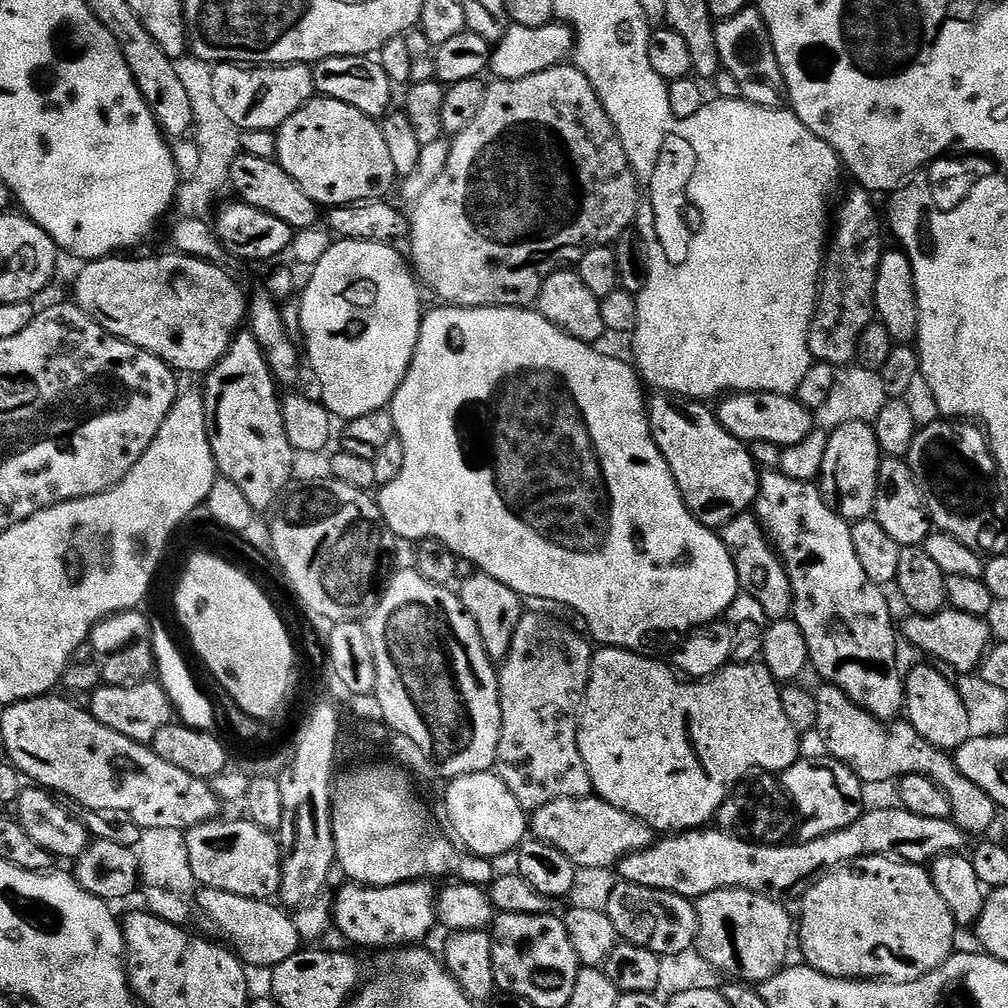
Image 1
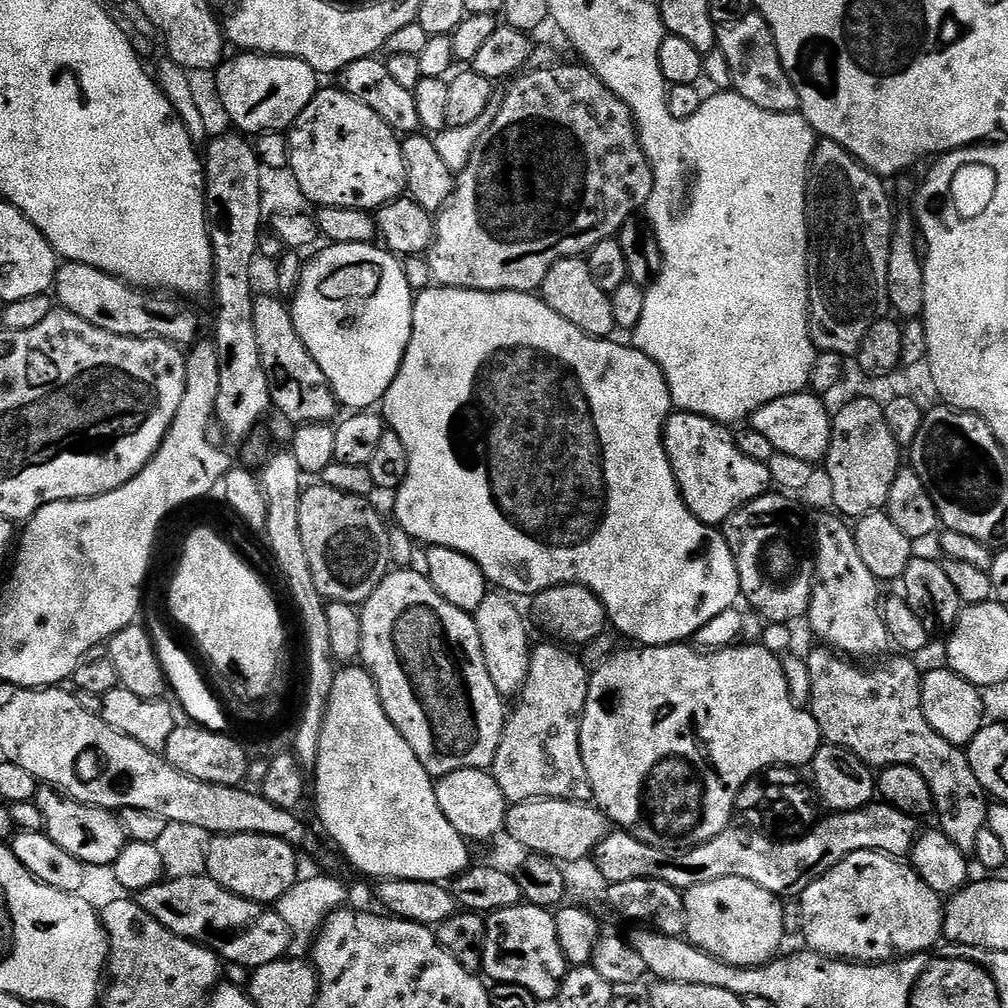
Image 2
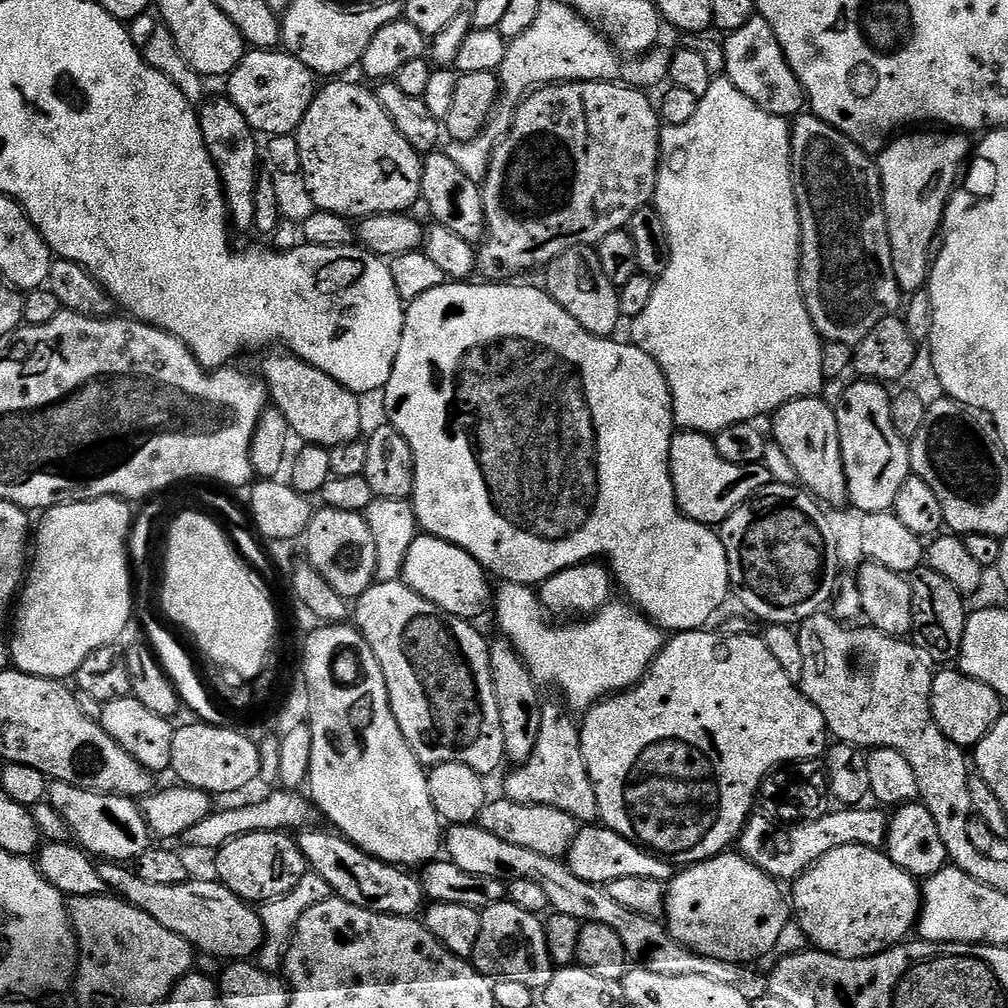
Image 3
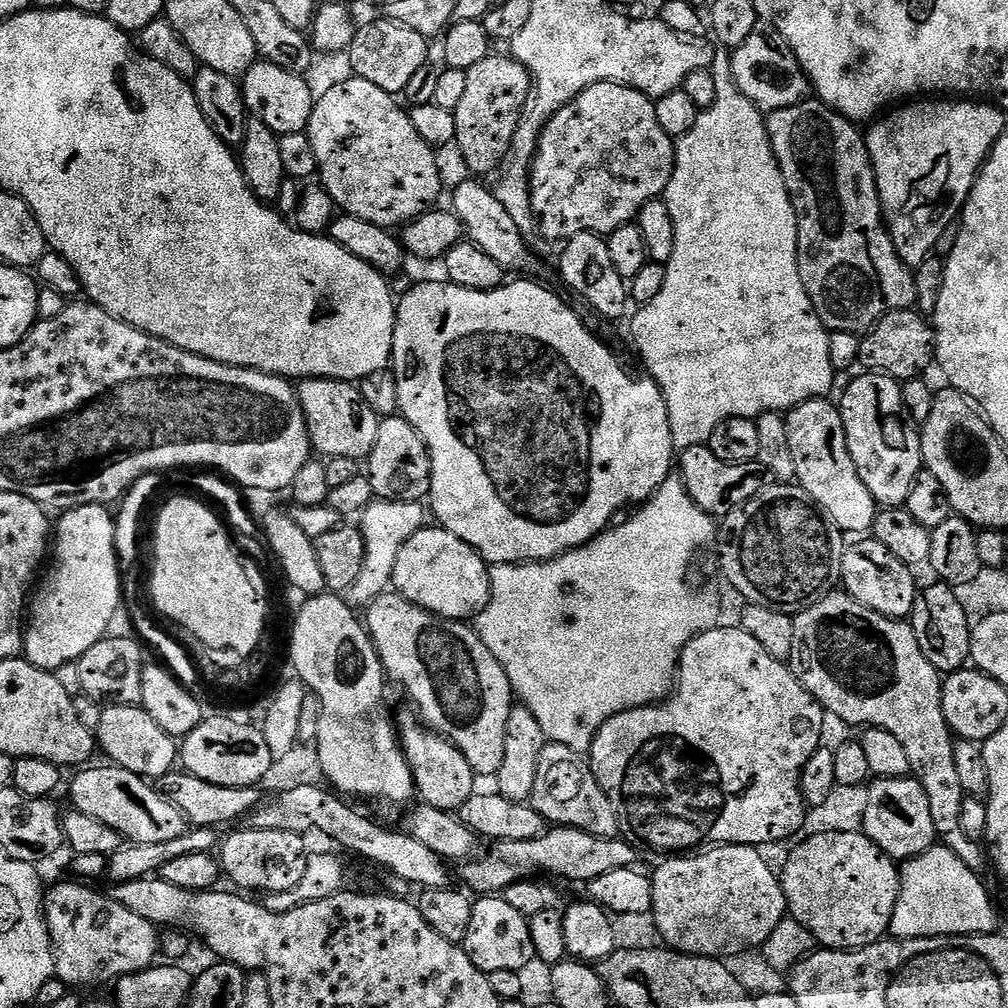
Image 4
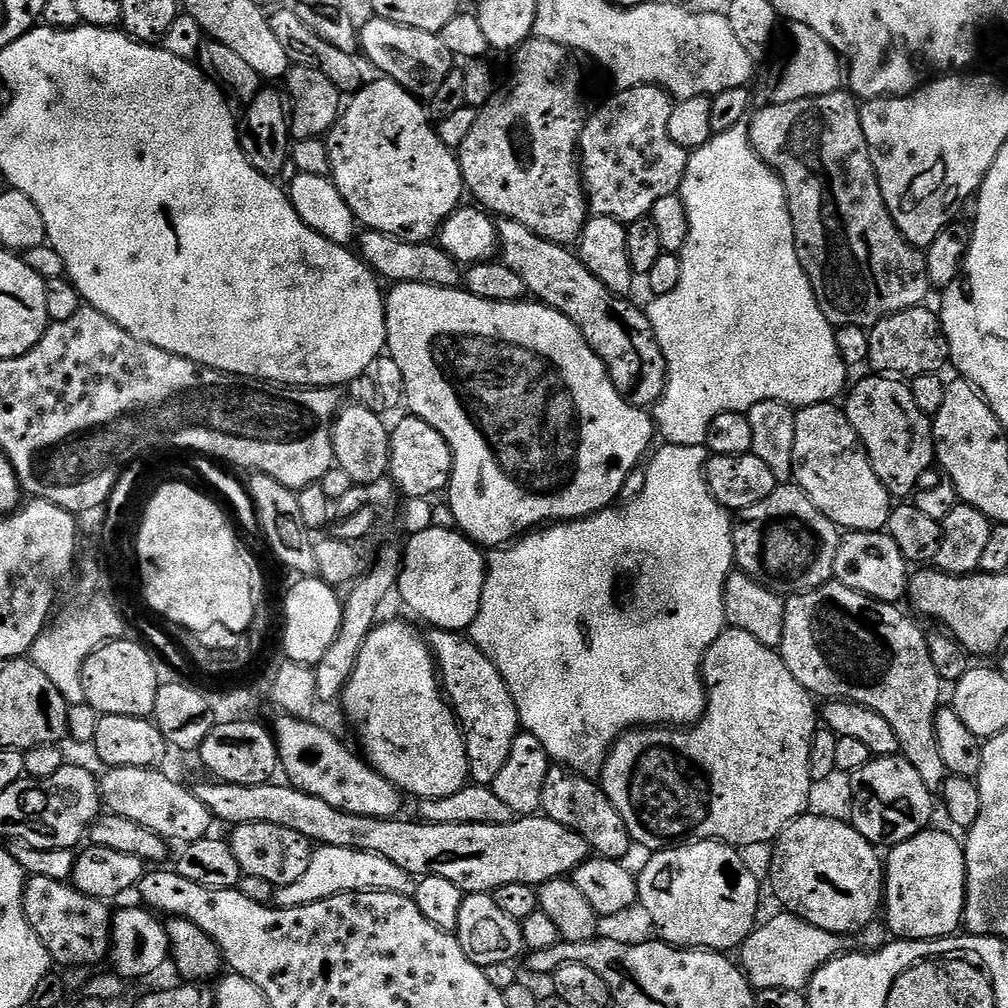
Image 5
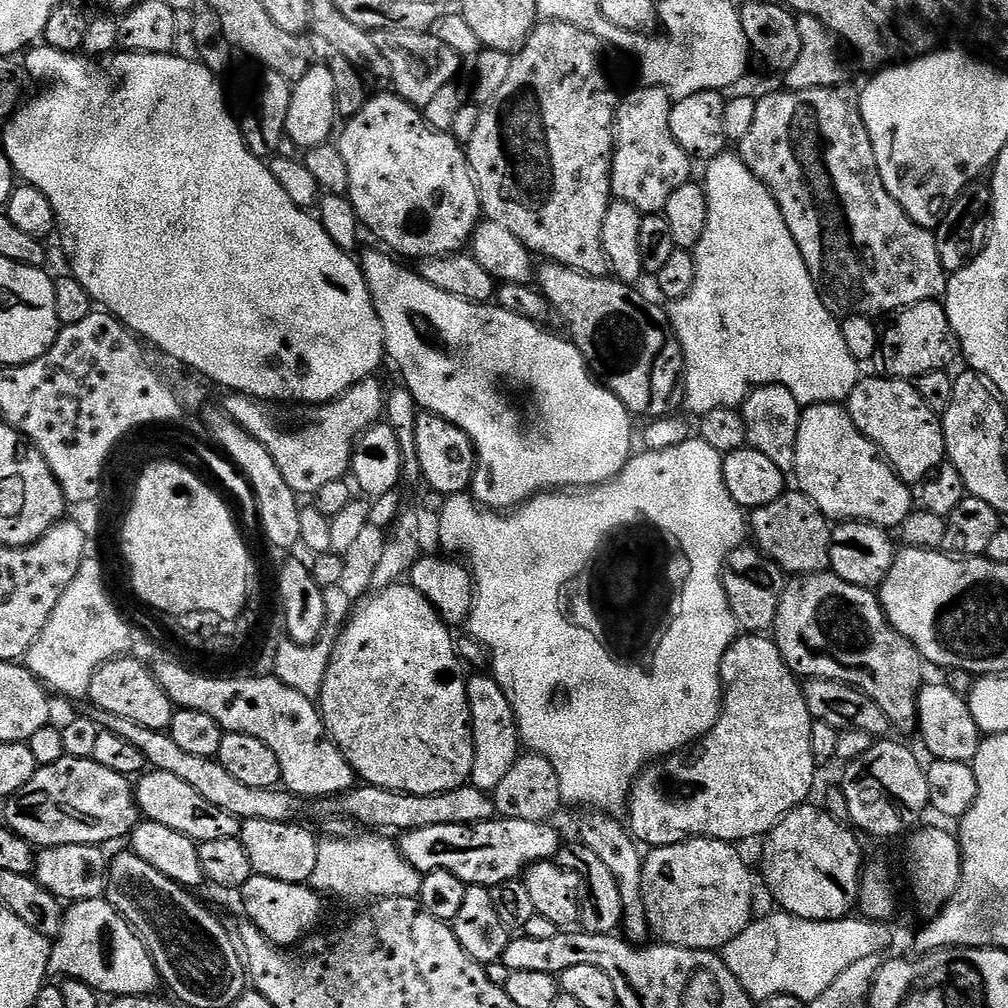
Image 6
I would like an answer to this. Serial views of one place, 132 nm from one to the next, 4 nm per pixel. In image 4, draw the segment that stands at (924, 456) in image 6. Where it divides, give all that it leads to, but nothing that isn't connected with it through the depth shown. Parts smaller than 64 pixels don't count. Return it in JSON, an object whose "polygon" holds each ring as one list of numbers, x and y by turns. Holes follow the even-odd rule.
{"polygon":[[877,372,859,375,851,377,853,380,845,386,838,399,850,458,854,458,854,466,877,505,884,508,905,507,910,490,924,468,921,429,910,418,902,402,901,381]]}

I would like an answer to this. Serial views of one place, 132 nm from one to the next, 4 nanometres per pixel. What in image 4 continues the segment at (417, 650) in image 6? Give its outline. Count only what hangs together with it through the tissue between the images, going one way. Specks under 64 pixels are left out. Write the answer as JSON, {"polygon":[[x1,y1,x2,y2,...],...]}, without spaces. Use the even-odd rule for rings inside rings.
{"polygon":[[412,712,402,713,400,720,398,716,398,739,412,771,416,792,423,803,440,808,443,812,455,813,474,795,478,777,472,771,470,762,466,762,466,758,452,745,448,737,429,730,418,719,417,713]]}

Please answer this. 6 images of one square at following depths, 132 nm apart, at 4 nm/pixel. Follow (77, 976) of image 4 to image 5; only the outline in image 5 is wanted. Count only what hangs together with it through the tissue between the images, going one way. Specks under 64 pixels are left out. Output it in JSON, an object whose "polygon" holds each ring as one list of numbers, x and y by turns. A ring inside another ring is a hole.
{"polygon":[[31,877,24,886,24,913,38,938,46,946,48,955,64,968,88,968,109,959,112,951,113,909,105,901,82,894,71,883,50,878]]}

